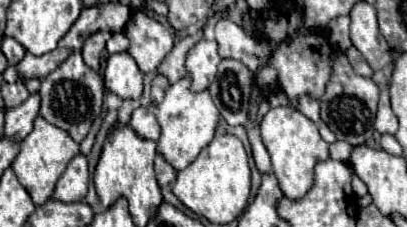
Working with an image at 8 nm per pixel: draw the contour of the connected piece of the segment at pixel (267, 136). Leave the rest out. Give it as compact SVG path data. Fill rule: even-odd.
M293 106L271 108L261 120L261 138L271 156L271 168L287 198L303 198L315 182L315 164L329 158L329 144L321 138L317 126Z

